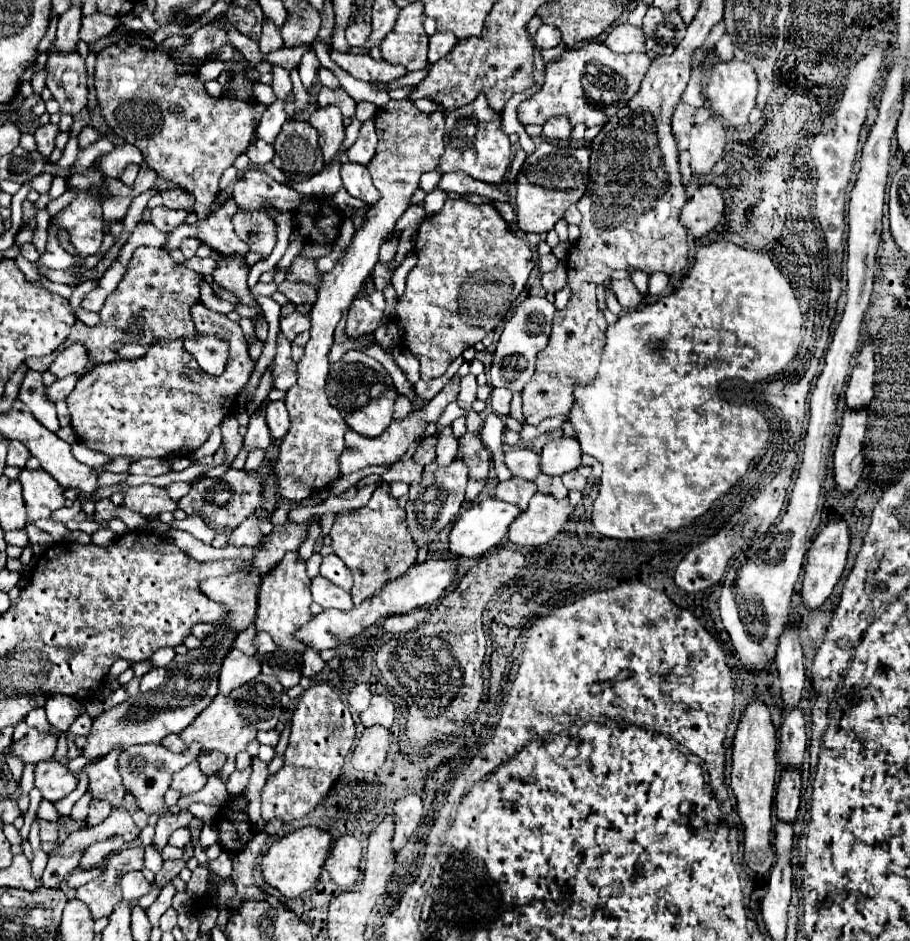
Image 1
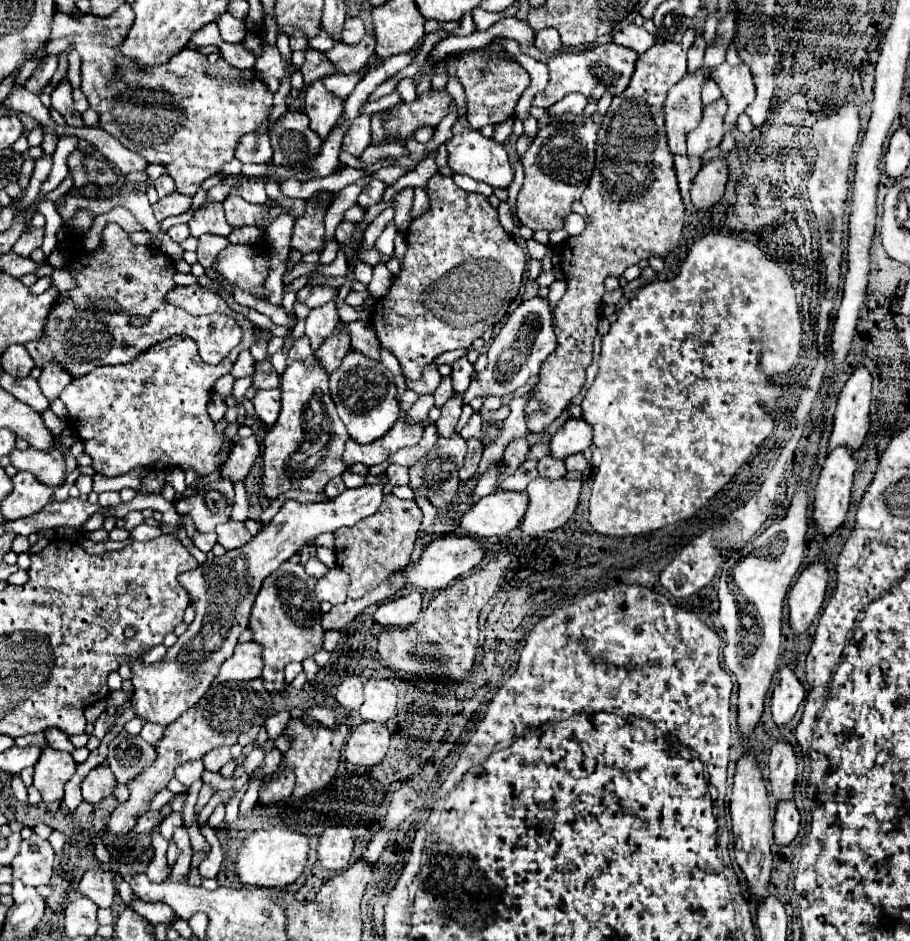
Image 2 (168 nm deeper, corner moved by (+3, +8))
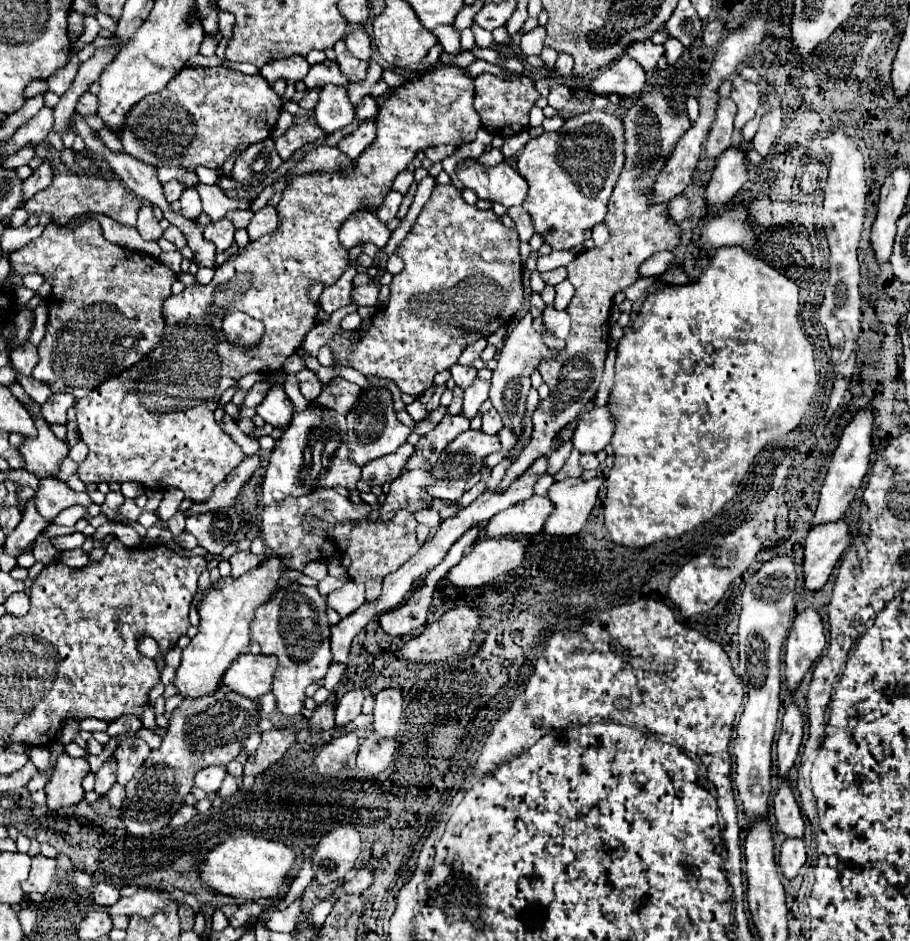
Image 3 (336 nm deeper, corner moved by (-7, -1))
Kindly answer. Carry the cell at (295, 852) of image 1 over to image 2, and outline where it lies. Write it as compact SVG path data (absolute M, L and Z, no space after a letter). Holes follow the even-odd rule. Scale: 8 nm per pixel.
M278 827L258 829L252 831L248 837L244 837L242 847L238 849L234 859L234 873L240 879L240 883L264 887L264 889L280 889L284 885L294 883L302 875L306 867L308 849L310 847L306 835L288 829L278 829Z

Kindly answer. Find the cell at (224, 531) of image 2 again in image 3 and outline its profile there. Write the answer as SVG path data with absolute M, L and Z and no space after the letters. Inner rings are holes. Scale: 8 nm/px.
M246 550L246 552L236 552L230 558L230 564L232 564L232 576L242 576L250 568L258 566L260 564L260 558L256 554L252 554L250 550Z

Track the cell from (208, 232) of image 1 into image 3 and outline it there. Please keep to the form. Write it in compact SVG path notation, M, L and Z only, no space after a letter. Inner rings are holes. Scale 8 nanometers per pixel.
M220 218L204 228L204 238L214 242L218 252L224 252L234 242L234 232L236 232L234 224L228 218Z

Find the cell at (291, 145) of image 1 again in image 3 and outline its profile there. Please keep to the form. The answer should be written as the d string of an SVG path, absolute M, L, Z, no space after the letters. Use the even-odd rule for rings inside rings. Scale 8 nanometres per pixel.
M298 122L292 128L286 130L284 136L280 136L276 140L276 150L280 154L280 158L286 162L292 158L292 154L300 148L304 148L306 144L314 144L318 138L326 136L318 124L310 124L310 122Z

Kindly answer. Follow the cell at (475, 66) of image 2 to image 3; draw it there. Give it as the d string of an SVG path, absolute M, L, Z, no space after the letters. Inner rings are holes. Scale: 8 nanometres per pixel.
M484 72L484 74L476 76L474 86L476 86L474 108L482 118L484 130L488 130L490 134L498 134L502 138L508 138L508 136L518 134L520 130L528 128L528 112L536 104L536 100L540 98L538 90L534 88L534 82L530 78L502 80L490 72Z

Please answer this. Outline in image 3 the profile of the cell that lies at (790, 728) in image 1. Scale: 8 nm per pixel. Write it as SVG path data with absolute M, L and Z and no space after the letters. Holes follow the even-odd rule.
M784 780L774 796L774 812L776 812L776 826L780 832L784 832L788 838L804 836L804 818L802 810L796 802L796 796L792 792L792 784Z

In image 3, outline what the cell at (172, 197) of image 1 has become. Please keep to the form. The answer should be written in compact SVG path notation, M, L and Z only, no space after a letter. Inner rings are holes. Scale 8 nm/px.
M170 180L164 184L164 196L168 202L176 202L182 194L182 184L178 180Z

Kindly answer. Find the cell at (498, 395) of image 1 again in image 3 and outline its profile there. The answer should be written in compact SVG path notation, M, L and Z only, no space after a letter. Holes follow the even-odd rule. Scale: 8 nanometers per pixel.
M490 408L486 414L482 414L482 430L488 432L488 434L498 434L502 430L502 416Z

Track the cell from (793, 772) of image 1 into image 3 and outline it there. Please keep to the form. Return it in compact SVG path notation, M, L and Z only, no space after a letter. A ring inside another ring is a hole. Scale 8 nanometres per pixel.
M786 838L780 850L780 870L786 878L794 878L806 862L806 848L802 838Z

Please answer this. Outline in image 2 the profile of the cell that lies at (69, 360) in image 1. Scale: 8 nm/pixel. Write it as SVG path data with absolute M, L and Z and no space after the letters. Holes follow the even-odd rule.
M48 363L38 379L40 391L42 395L46 395L46 399L52 403L54 399L58 399L58 395L62 393L62 389L72 381L72 377L56 363Z

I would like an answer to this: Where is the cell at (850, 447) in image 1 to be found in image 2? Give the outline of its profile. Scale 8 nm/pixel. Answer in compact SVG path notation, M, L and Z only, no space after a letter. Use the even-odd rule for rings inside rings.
M838 447L834 455L828 455L822 473L818 477L818 483L814 487L814 503L812 503L812 521L818 527L820 537L830 537L842 523L846 521L848 513L848 503L850 503L850 489L852 489L852 479L856 471L856 457L850 455L850 451Z

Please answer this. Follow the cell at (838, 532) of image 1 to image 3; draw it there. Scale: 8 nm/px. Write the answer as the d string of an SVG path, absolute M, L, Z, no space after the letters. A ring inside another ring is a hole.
M816 606L802 610L792 624L792 630L786 640L786 682L794 690L804 678L808 668L818 660L826 646L824 620Z

